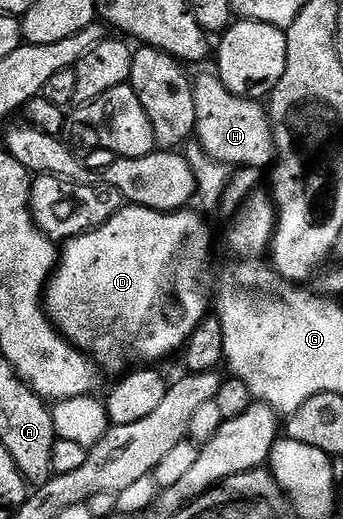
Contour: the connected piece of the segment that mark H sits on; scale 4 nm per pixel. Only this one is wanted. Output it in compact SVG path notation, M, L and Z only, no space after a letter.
M211 73L194 80L193 105L197 105L194 138L210 159L226 163L231 169L267 169L272 166L275 142L271 132L271 117L262 102L229 93L218 74Z

